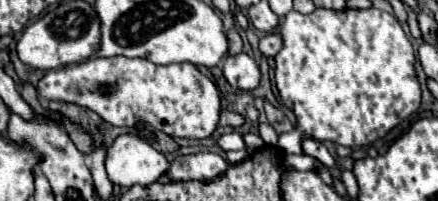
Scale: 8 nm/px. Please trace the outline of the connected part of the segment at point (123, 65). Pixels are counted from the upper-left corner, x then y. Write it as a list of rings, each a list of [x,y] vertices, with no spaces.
[[[89,58],[83,64],[67,66],[63,70],[49,70],[37,84],[39,98],[55,102],[73,102],[97,112],[105,122],[113,126],[131,128],[137,120],[147,122],[157,132],[165,132],[173,138],[207,138],[217,128],[219,120],[219,90],[209,76],[199,72],[193,64],[169,64],[157,66],[147,58]]]

